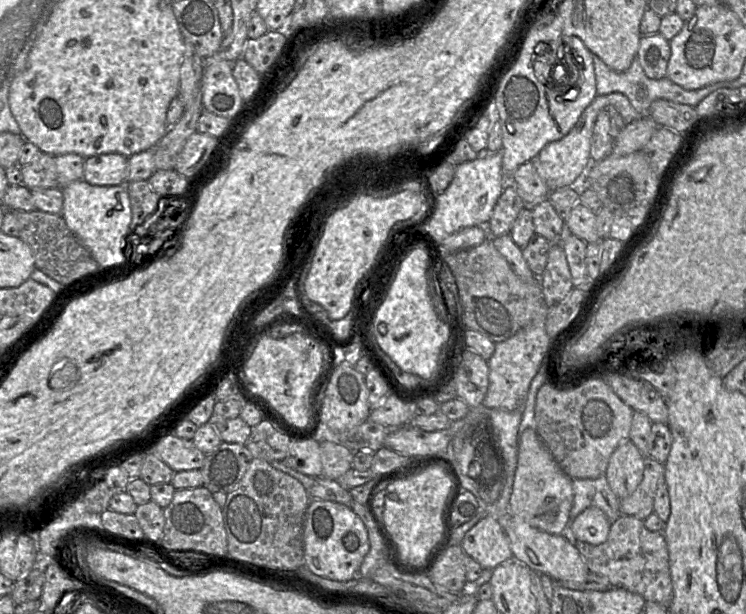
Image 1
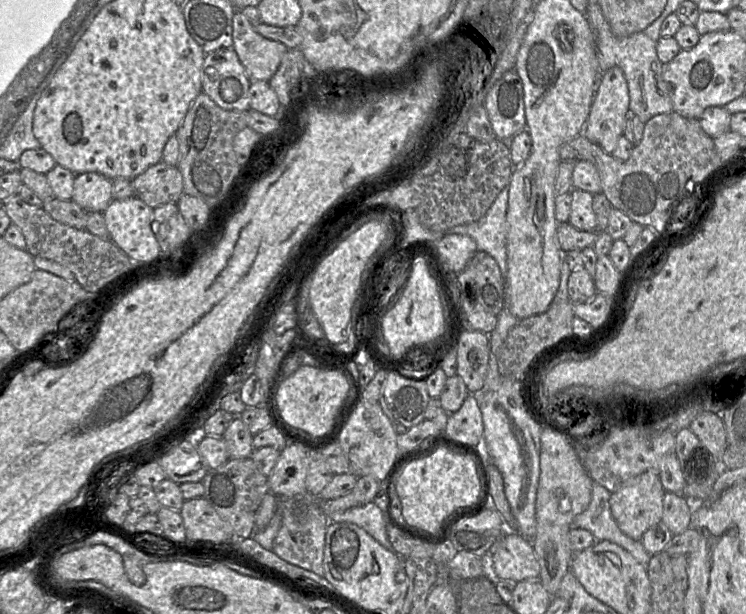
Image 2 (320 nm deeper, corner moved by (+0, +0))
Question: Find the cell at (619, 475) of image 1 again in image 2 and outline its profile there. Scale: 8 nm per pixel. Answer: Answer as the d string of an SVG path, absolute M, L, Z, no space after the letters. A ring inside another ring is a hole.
M646 471L625 482L611 493L609 499L610 510L619 529L633 540L641 541L643 534L661 521L664 495L657 471Z

